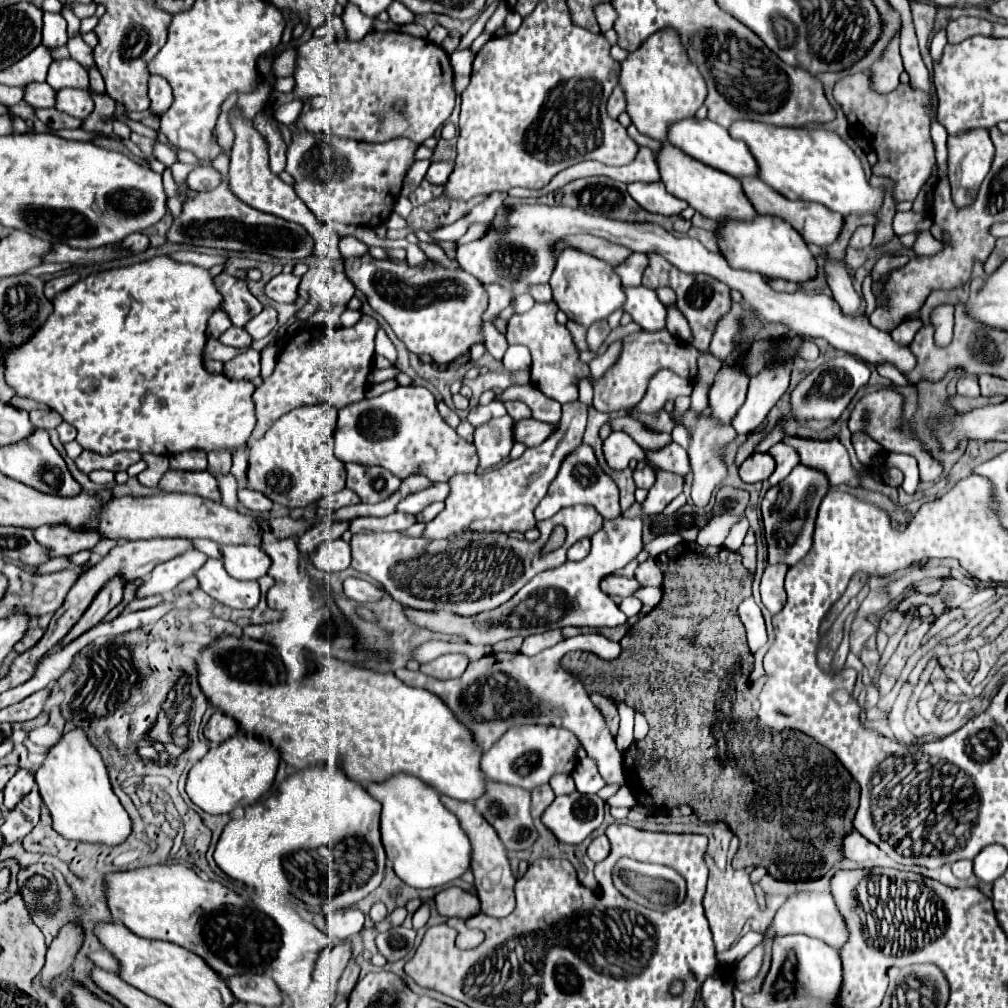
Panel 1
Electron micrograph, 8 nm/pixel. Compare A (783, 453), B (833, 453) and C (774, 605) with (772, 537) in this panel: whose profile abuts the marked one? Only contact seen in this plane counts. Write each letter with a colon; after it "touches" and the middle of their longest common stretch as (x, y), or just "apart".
A: touches (787, 476)
B: touches (817, 471)
C: touches (779, 563)

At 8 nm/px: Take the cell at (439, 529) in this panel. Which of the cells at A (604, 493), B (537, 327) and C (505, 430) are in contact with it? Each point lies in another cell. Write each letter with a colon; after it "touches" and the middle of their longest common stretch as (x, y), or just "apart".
A: touches (552, 481)
B: touches (569, 401)
C: touches (494, 466)

